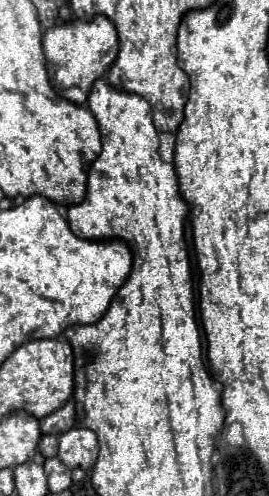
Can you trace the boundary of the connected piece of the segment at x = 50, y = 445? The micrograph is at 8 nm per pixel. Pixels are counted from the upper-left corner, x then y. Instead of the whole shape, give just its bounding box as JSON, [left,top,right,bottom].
[38,435,58,457]

